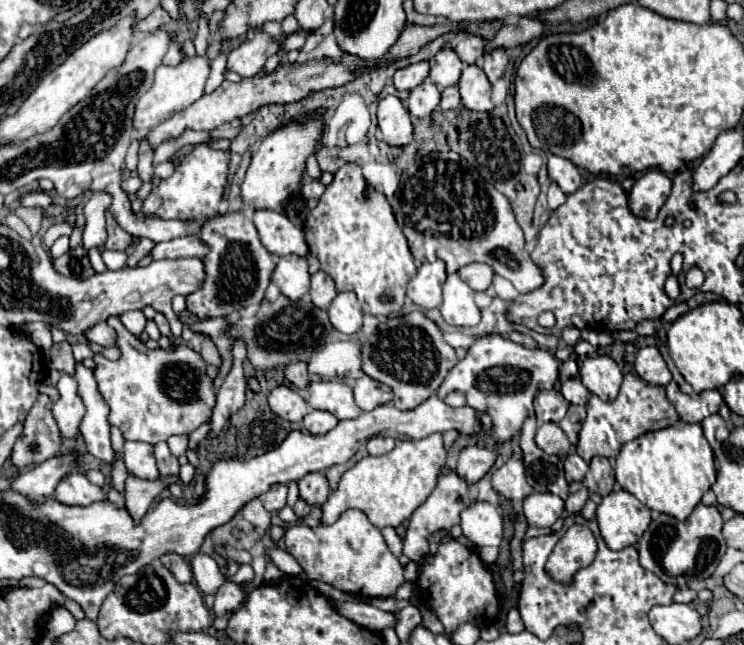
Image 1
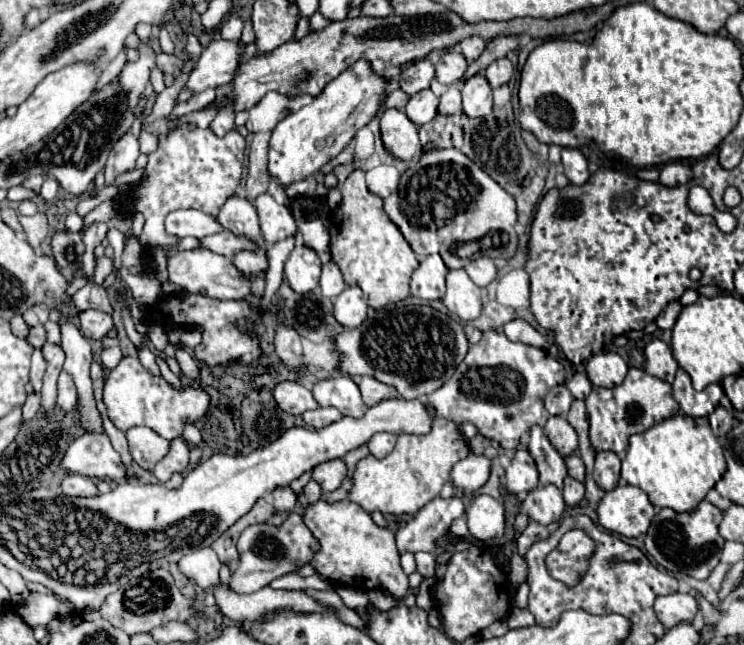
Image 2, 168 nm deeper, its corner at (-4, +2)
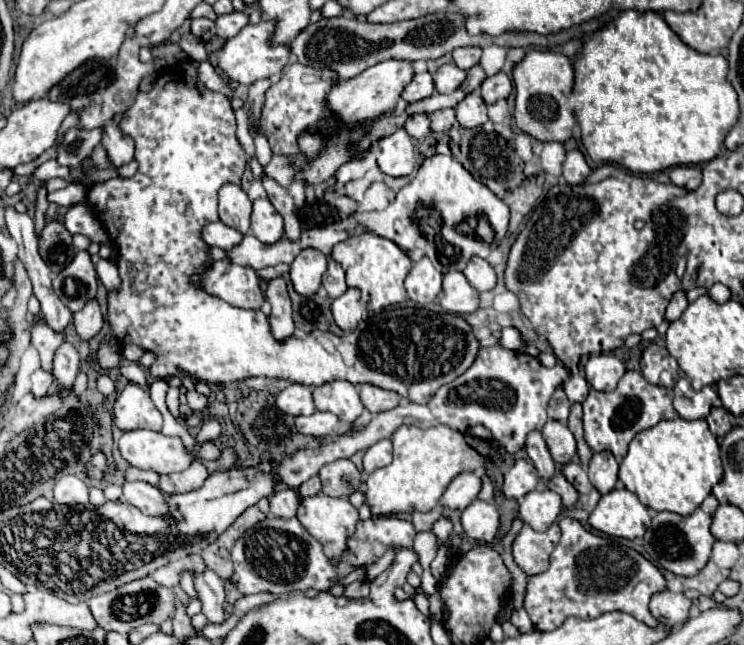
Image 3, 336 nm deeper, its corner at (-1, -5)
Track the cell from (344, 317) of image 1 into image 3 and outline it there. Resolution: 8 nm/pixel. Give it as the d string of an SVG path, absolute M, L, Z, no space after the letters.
M348 288L340 298L336 298L332 302L334 320L344 332L350 332L358 326L362 312L364 312L364 306L360 304L360 290L358 288Z

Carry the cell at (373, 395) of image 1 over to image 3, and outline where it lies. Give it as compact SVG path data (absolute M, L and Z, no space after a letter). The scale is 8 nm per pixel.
M362 384L362 386L358 386L358 390L360 390L360 400L362 400L364 408L368 408L372 414L390 410L400 404L400 394L396 394L396 392L390 392L390 390L372 386L372 384Z

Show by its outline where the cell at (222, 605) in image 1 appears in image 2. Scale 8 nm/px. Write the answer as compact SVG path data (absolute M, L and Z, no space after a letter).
M291 513L283 521L281 527L273 527L273 525L247 527L239 537L237 549L241 555L241 563L231 575L229 589L235 593L255 593L261 587L269 585L273 579L277 579L285 573L291 573L291 571L299 569L301 565L309 563L317 549L317 539L313 539L313 535L305 527L303 519L297 513Z

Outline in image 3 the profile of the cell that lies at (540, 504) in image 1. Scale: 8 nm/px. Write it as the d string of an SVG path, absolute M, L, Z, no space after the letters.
M532 490L524 496L518 510L518 517L536 532L548 530L556 522L562 510L562 500L552 490Z

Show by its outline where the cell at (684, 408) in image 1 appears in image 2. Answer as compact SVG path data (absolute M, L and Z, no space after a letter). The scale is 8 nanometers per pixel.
M679 368L673 381L673 399L689 417L707 417L719 405L724 391L721 385L711 384L704 391L695 391L687 371Z

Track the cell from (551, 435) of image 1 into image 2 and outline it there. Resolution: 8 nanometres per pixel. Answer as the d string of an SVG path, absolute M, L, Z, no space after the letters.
M549 417L549 421L543 427L547 439L551 445L559 451L559 455L567 457L577 449L577 433L563 417Z

